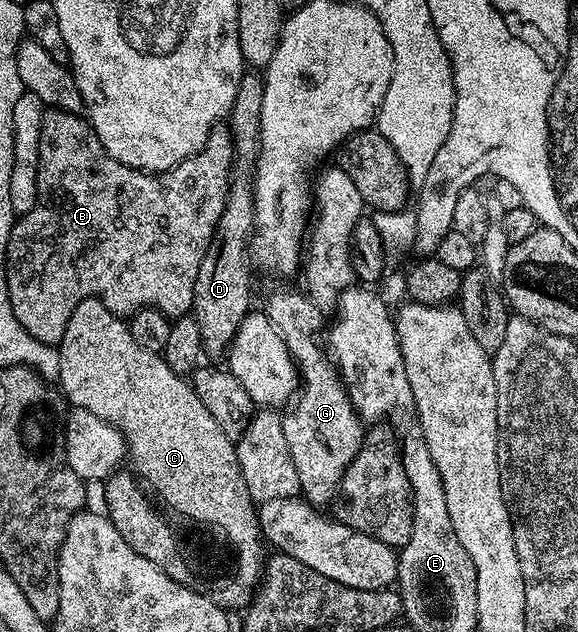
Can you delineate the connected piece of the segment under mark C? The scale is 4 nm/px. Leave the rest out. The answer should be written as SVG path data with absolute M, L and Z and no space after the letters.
M95 298L85 300L81 304L77 304L77 308L73 308L73 316L69 316L69 324L65 324L65 336L59 341L57 349L61 360L61 372L57 379L57 386L64 399L71 406L89 408L89 412L93 412L93 416L101 416L101 420L113 424L123 434L125 450L129 455L129 462L131 458L131 466L135 471L130 474L126 468L123 468L106 479L107 491L104 492L103 498L107 501L106 517L111 519L117 532L121 532L121 536L129 544L129 548L133 548L141 556L145 556L145 560L157 564L157 568L161 568L161 572L165 572L167 578L177 580L177 584L187 586L198 594L205 595L209 600L213 600L213 604L217 604L225 611L234 612L239 609L242 611L250 606L251 599L259 589L265 565L265 553L263 554L265 542L261 537L257 506L252 502L249 492L245 488L245 480L241 476L241 468L237 464L235 442L229 436L225 436L225 432L221 432L221 427L217 425L217 420L213 420L213 416L209 416L209 408L205 408L205 404L201 404L194 386L184 375L173 372L173 368L169 368L169 364L165 364L163 357L141 348L141 344L137 344L137 340L133 340L130 325L120 315L109 312L109 308L105 308L105 304L101 304Z

